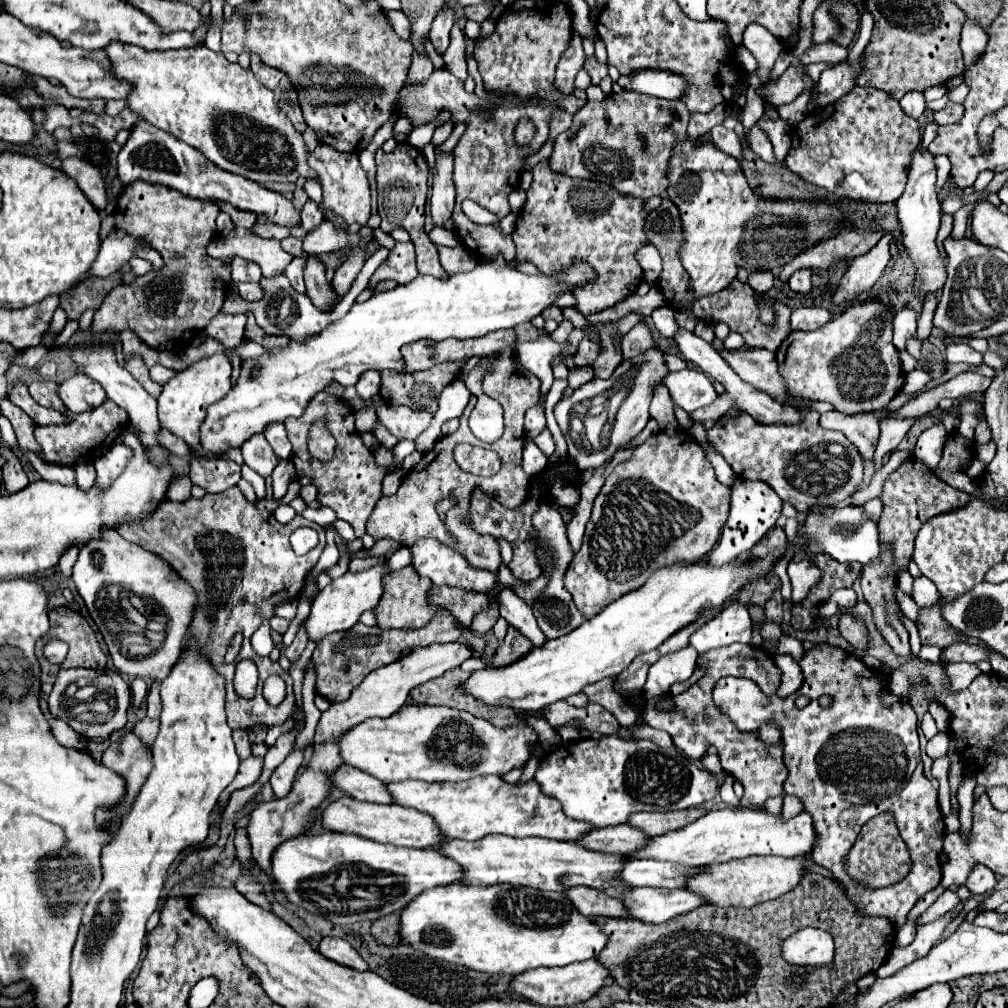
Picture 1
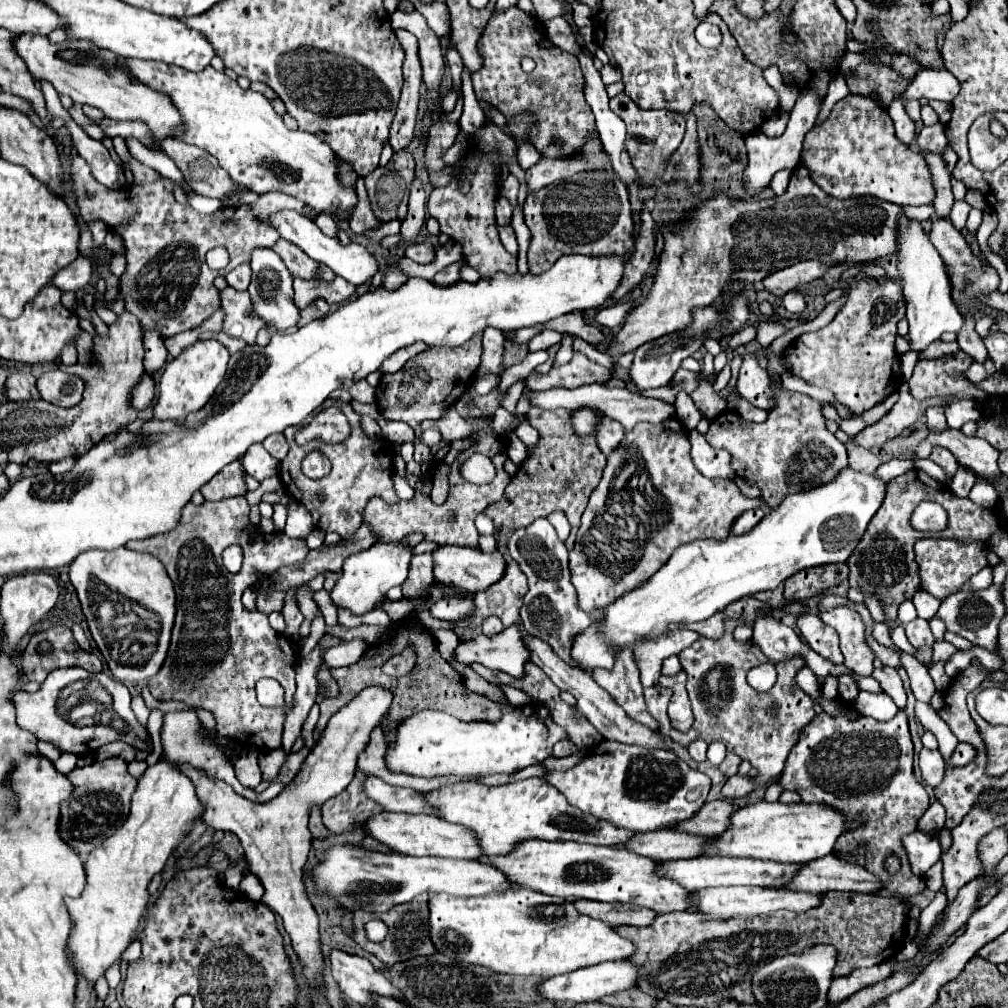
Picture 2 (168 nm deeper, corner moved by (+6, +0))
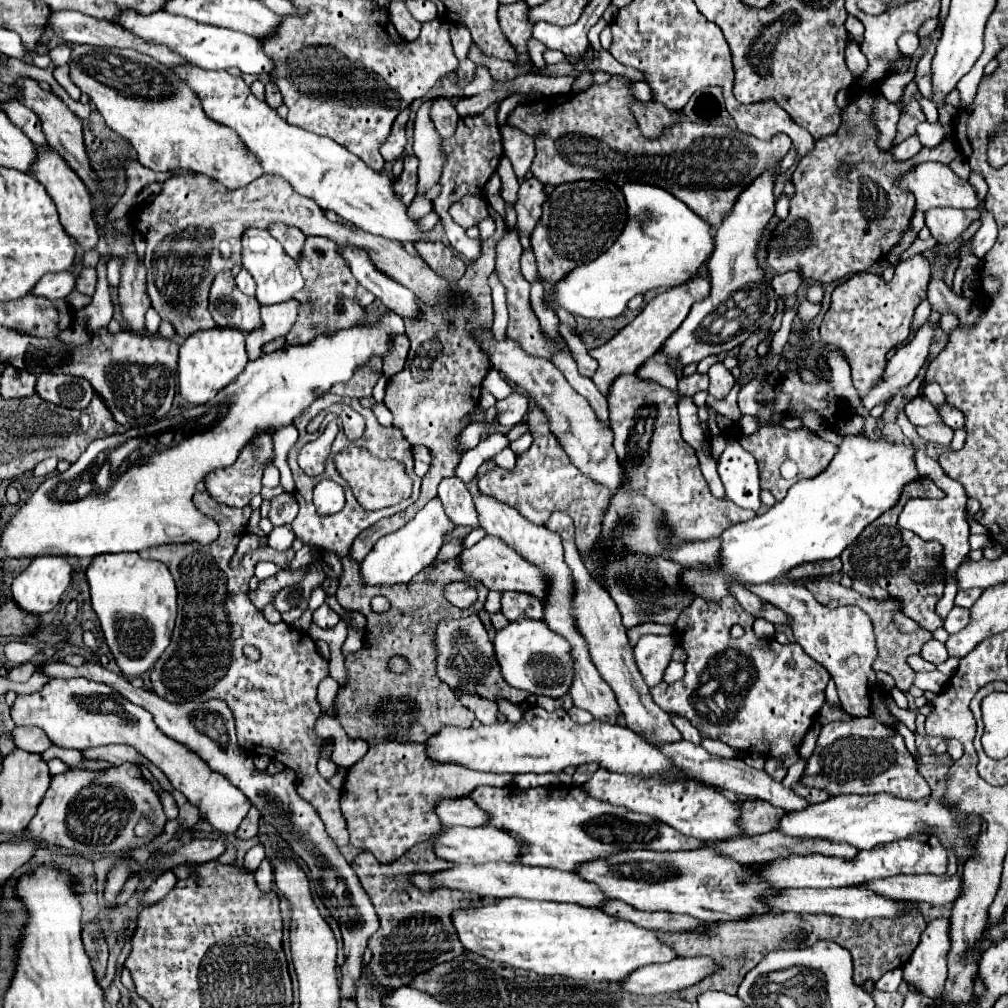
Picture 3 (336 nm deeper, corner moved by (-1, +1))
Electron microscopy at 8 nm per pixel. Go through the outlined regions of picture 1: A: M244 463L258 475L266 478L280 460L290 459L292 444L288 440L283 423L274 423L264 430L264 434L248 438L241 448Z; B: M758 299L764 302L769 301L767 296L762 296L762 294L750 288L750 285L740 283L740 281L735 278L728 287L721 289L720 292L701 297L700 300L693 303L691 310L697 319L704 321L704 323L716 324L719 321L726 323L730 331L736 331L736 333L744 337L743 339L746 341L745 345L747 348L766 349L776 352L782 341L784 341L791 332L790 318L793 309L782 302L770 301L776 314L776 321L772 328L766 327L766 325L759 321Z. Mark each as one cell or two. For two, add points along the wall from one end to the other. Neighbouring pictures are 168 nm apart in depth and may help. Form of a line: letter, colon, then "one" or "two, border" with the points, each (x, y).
A: two, border (263, 434), (273, 452), (280, 459)
B: one

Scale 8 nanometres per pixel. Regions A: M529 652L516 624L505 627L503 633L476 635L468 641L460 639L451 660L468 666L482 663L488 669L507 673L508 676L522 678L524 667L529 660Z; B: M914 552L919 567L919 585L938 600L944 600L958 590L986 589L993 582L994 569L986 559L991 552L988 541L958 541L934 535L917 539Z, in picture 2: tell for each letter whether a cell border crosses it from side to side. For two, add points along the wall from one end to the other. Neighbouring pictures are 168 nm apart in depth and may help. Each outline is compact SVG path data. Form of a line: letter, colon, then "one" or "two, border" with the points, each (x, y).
A: one
B: two, border (988, 565), (978, 570), (961, 589)

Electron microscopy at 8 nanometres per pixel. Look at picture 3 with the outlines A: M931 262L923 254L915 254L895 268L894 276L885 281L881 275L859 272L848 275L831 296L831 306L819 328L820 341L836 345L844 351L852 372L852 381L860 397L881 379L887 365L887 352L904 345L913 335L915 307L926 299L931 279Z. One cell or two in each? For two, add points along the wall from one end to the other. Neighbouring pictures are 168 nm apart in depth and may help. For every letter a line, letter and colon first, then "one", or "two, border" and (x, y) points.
A: one

